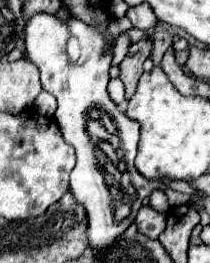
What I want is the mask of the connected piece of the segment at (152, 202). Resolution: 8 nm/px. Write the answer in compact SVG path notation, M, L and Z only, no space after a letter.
M153 191L153 193L149 195L149 207L153 207L155 211L161 211L161 213L165 213L165 211L169 209L165 193L163 193L163 191Z

